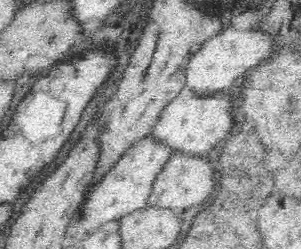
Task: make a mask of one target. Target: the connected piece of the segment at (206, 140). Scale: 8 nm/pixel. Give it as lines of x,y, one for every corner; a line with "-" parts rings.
185,86
163,106
147,137
168,147
175,154
185,153
203,157
230,129
229,125
233,121
230,109
231,98
228,94
197,95

